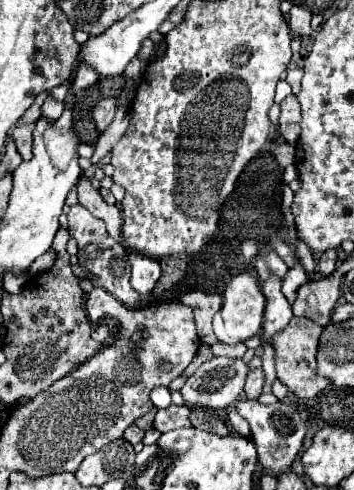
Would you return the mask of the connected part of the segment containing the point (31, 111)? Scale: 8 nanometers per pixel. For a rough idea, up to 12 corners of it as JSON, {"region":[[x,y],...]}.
{"region":[[40,92],[34,104],[26,110],[20,122],[32,124],[40,118],[40,108],[46,98],[44,92]]}

